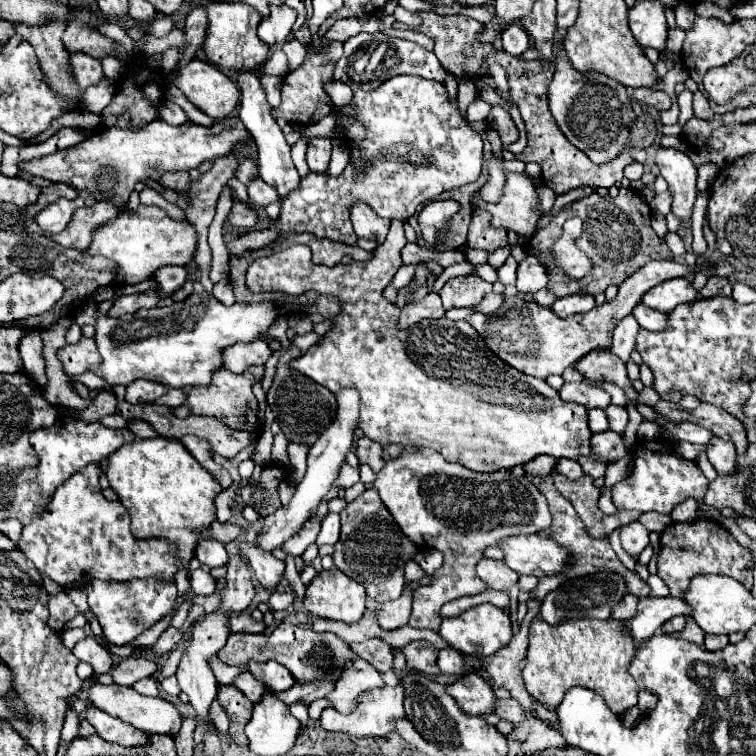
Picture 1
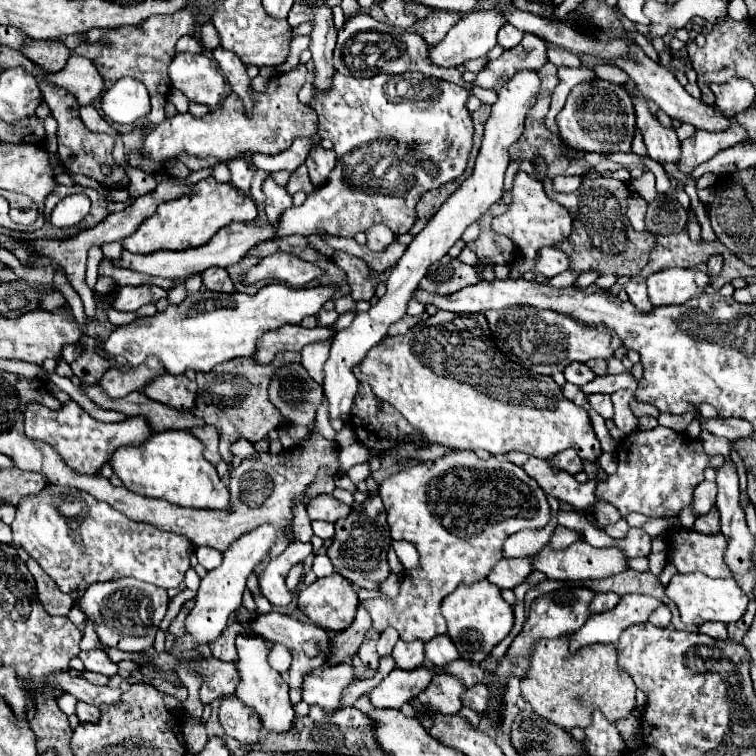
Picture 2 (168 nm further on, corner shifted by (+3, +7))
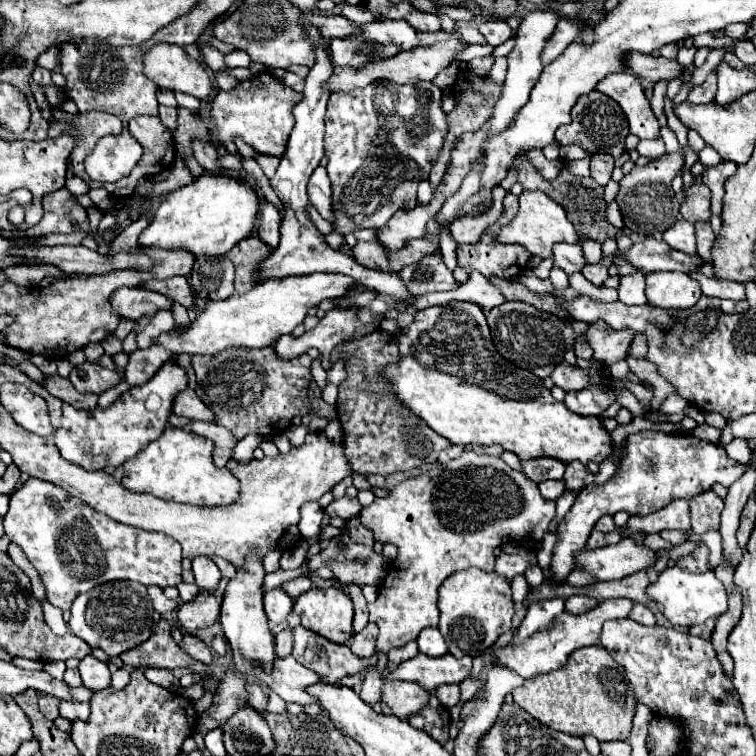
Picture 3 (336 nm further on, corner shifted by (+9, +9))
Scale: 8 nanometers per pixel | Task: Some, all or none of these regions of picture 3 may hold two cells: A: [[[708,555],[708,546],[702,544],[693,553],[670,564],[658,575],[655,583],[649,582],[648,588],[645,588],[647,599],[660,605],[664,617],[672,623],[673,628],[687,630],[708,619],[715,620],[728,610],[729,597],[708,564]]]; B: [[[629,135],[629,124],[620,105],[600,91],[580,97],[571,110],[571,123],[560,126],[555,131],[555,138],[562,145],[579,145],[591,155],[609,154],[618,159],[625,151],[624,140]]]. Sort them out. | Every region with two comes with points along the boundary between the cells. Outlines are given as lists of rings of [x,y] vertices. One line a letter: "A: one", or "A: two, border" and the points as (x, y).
A: two, border (675, 563), (692, 572), (710, 570)
B: one

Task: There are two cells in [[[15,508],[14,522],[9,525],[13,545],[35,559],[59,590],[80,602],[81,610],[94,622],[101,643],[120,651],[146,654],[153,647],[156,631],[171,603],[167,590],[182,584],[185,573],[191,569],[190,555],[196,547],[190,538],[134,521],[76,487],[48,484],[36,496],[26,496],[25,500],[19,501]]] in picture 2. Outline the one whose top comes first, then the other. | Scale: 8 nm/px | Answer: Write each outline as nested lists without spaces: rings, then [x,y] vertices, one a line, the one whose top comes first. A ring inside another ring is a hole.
[[[48,484],[36,496],[26,496],[19,501],[14,522],[9,525],[13,535],[13,545],[24,549],[37,561],[45,573],[54,580],[59,590],[70,594],[73,601],[79,602],[85,589],[98,582],[113,579],[136,578],[157,585],[163,589],[178,587],[185,579],[185,573],[191,569],[190,555],[195,545],[186,535],[164,531],[154,525],[134,521],[113,509],[105,501],[100,501],[76,487]]]
[[[122,578],[93,583],[85,589],[79,602],[84,614],[94,622],[101,643],[120,651],[146,654],[153,647],[156,631],[162,618],[167,615],[171,599],[168,598],[167,589],[136,578]]]

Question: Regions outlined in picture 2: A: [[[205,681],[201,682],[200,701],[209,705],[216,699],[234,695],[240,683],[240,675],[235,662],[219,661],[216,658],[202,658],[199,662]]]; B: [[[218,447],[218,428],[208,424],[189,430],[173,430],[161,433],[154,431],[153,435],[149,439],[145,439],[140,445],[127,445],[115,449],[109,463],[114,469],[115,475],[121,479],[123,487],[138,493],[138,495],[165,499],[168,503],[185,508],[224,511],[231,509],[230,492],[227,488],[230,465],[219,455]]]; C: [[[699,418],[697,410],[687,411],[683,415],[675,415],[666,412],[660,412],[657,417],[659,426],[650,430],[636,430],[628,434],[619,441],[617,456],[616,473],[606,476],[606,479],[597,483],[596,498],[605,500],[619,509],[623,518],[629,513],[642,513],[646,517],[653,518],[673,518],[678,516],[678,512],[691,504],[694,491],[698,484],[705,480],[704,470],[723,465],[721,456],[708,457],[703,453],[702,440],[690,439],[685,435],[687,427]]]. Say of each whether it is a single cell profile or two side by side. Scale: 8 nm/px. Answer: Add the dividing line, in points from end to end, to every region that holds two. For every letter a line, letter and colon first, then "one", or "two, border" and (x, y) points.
A: one
B: two, border (189, 429), (202, 444), (203, 457), (226, 484)
C: two, border (659, 426), (667, 426), (684, 433)

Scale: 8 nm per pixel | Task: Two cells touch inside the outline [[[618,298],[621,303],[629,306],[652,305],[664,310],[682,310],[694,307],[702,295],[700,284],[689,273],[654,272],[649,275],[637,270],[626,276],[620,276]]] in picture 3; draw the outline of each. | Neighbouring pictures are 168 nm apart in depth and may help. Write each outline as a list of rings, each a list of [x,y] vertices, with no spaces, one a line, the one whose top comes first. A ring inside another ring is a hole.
[[[637,270],[626,276],[620,276],[618,285],[618,298],[621,303],[629,306],[647,305],[645,294],[645,273]]]
[[[665,271],[645,275],[645,294],[649,305],[682,310],[694,307],[702,291],[691,274]]]

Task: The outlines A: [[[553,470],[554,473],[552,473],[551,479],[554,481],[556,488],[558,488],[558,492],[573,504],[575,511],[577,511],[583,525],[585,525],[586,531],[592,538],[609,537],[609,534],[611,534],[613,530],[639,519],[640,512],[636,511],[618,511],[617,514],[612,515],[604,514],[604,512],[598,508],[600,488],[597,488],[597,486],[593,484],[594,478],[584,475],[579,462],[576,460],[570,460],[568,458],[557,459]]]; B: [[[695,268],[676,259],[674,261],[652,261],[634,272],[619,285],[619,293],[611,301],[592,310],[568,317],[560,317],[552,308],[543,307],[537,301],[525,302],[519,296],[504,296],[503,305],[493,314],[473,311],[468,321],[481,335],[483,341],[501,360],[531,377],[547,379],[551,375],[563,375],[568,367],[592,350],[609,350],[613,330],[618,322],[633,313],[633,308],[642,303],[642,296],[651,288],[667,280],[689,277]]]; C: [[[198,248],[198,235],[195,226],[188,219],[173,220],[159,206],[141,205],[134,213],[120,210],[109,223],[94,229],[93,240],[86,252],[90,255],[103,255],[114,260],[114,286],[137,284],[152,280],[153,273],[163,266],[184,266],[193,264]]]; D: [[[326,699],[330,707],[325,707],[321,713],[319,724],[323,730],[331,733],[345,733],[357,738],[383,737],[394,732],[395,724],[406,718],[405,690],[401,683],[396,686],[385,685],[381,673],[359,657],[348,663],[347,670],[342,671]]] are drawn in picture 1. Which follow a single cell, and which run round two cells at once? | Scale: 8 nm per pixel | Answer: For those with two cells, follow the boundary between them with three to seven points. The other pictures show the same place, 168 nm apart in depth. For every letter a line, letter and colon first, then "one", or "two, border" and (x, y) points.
A: two, border (554, 473), (561, 473), (572, 480), (583, 475)
B: one
C: one
D: two, border (384, 685), (367, 690), (348, 712), (341, 713), (334, 707), (330, 707)

